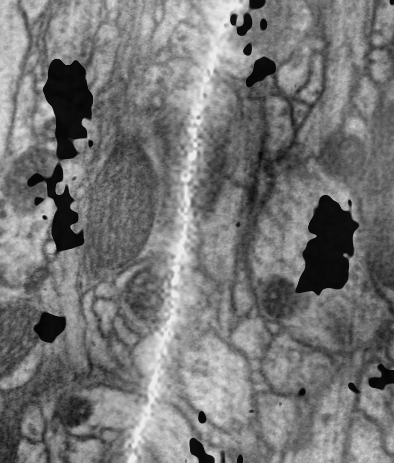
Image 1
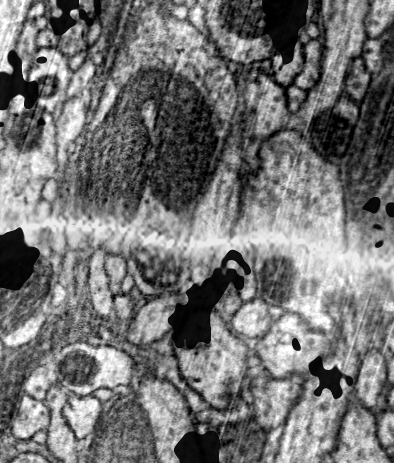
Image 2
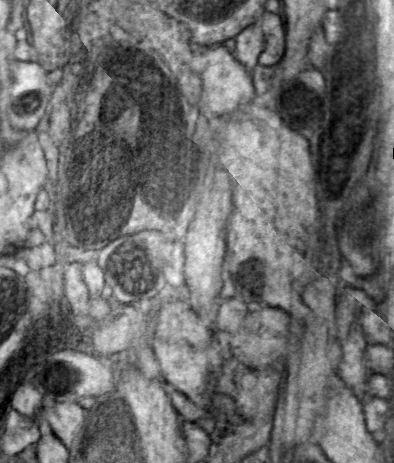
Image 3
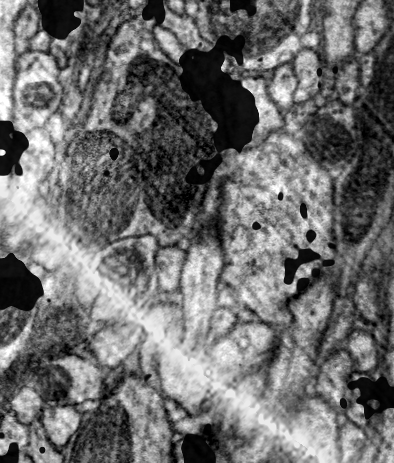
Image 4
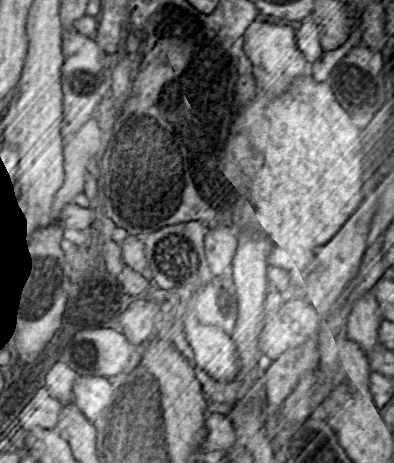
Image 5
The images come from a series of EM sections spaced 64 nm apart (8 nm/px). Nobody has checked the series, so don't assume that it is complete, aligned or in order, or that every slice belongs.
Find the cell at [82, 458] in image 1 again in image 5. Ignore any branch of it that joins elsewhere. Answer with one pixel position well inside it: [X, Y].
[93, 395]

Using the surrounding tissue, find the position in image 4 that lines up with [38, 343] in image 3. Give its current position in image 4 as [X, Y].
[44, 347]

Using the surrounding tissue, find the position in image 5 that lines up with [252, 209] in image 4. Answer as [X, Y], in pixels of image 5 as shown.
[281, 158]

